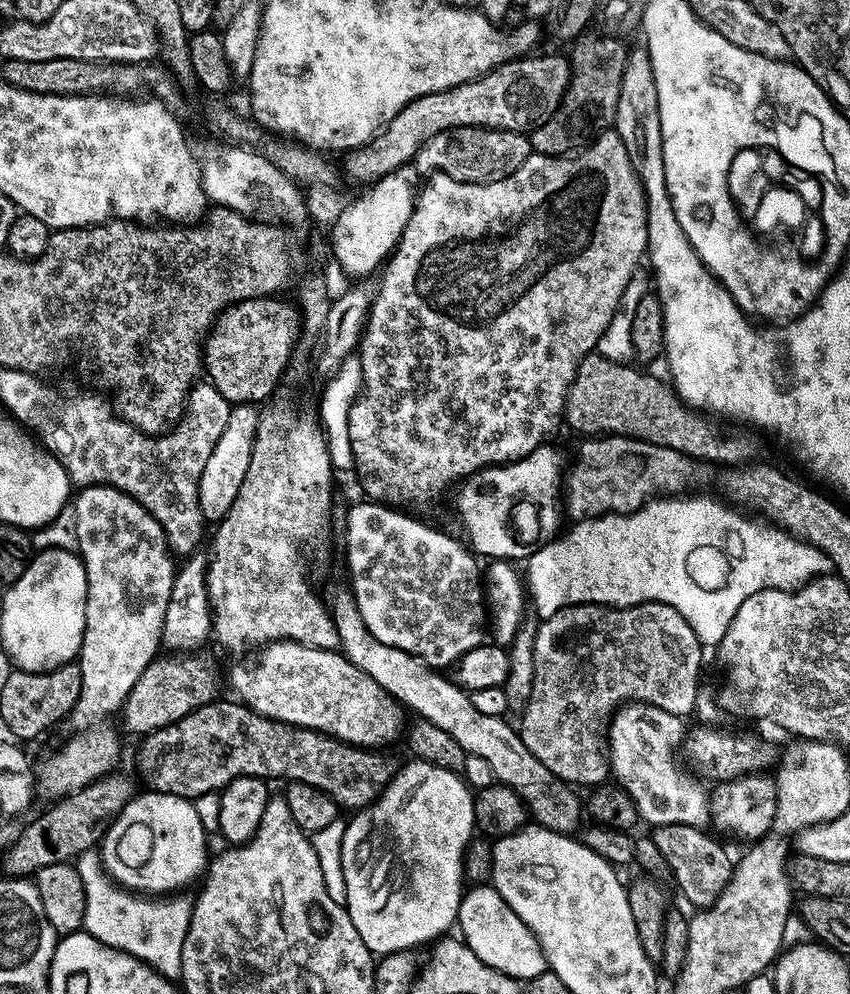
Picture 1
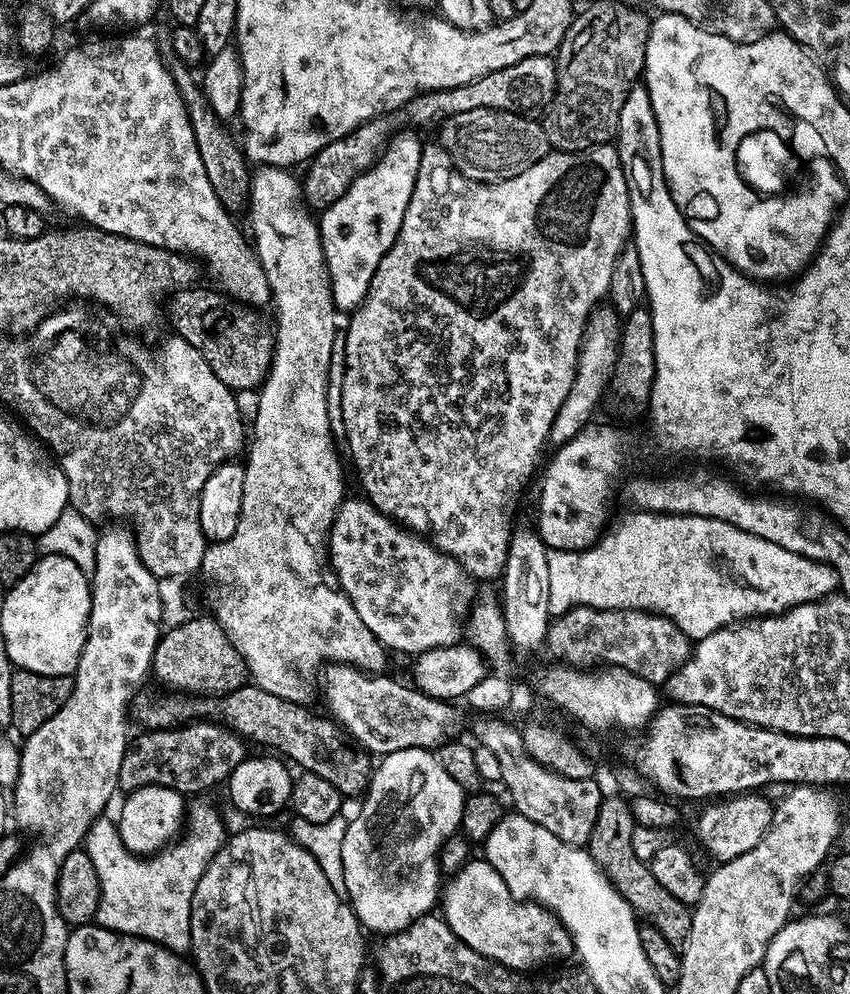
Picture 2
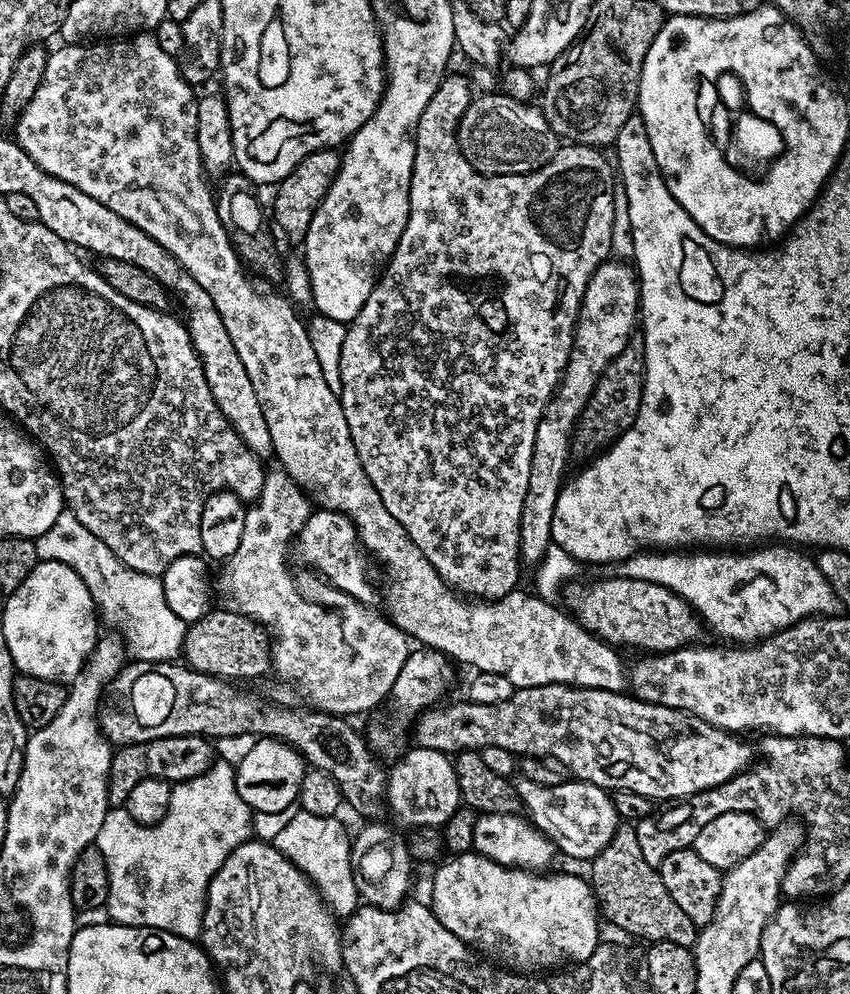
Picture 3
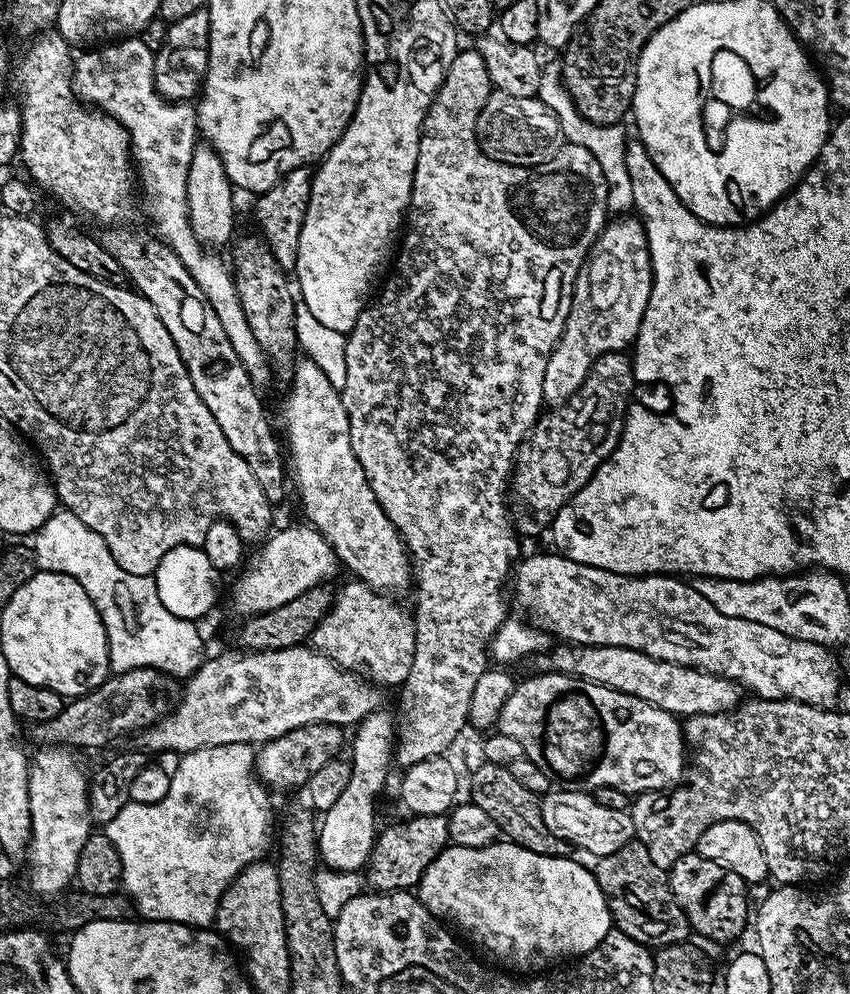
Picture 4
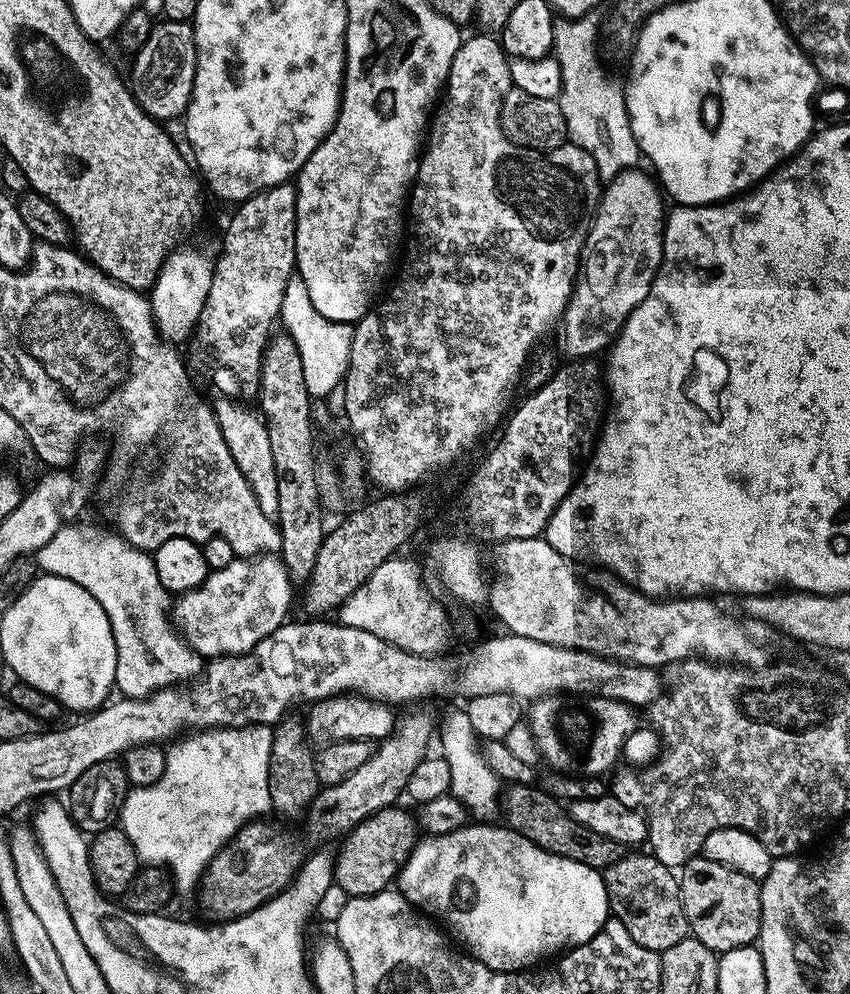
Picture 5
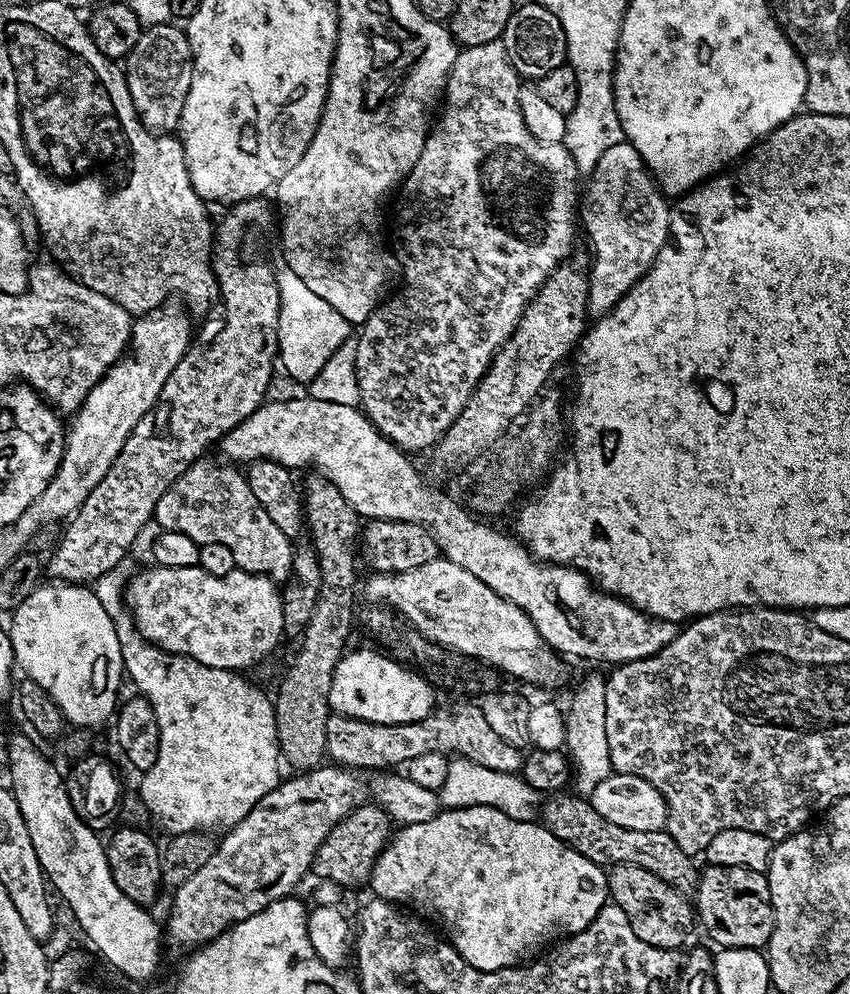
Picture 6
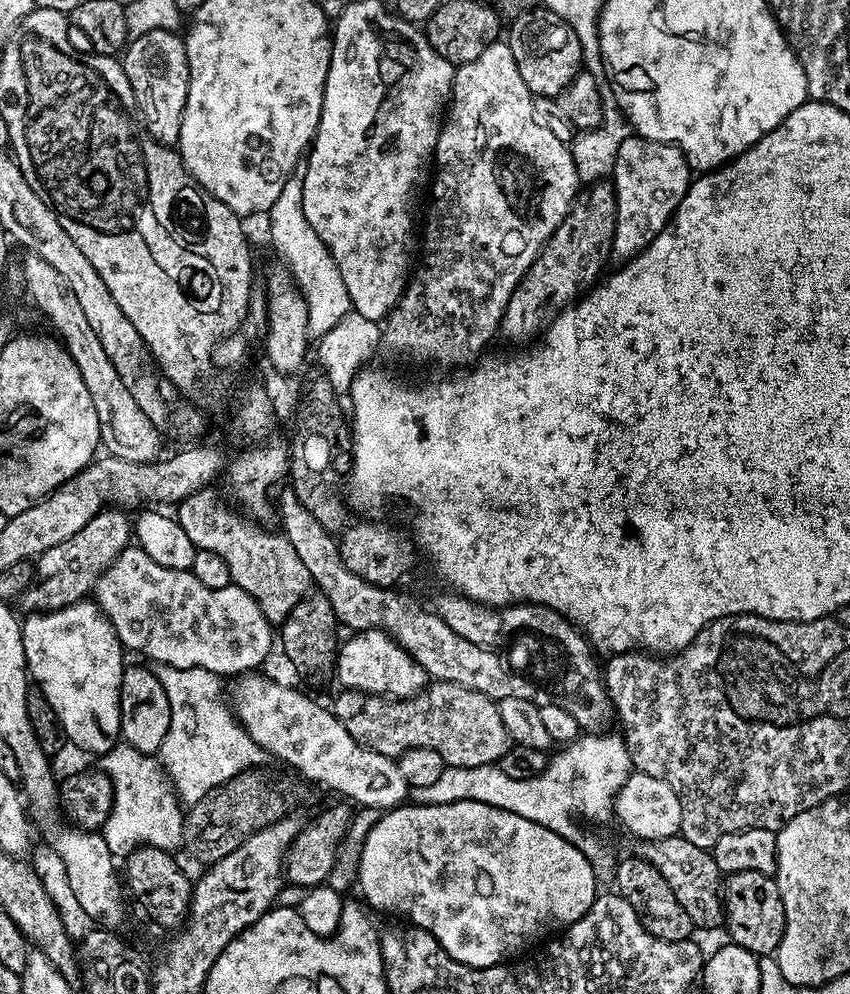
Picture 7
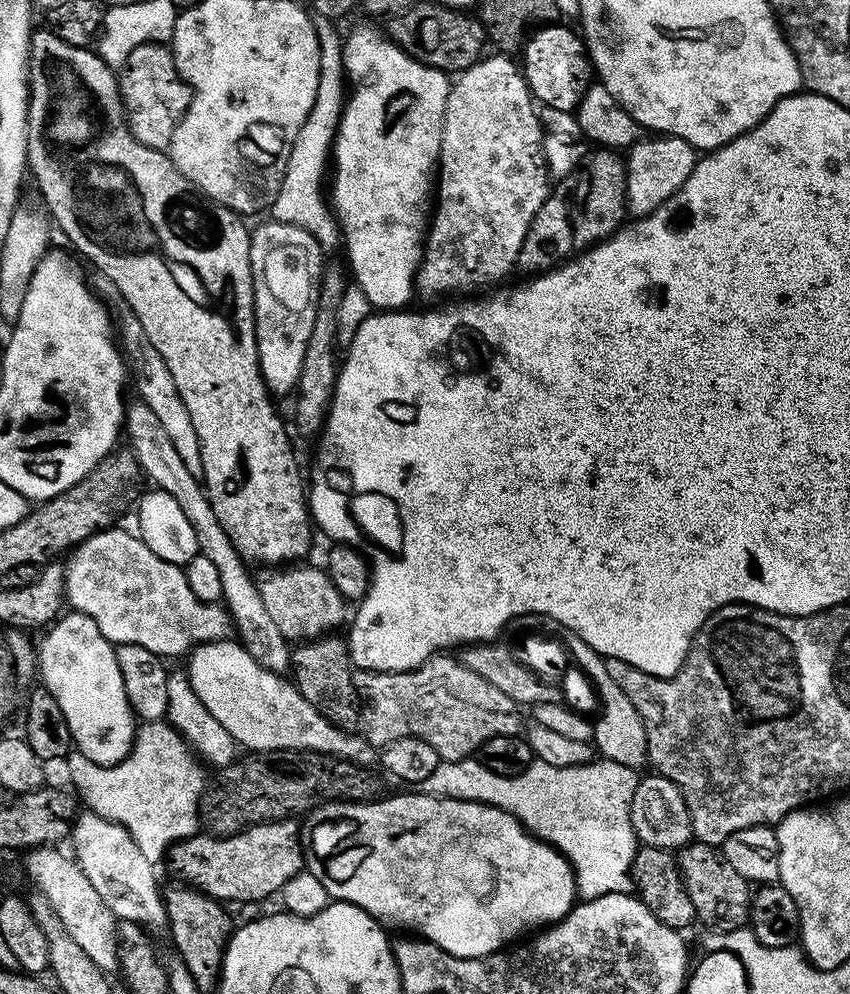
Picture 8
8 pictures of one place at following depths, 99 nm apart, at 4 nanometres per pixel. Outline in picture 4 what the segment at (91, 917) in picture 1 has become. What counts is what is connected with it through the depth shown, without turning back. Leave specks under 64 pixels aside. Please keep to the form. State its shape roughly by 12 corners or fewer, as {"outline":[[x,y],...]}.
{"outline":[[253,745],[185,752],[106,825],[143,919],[215,925],[265,859]]}

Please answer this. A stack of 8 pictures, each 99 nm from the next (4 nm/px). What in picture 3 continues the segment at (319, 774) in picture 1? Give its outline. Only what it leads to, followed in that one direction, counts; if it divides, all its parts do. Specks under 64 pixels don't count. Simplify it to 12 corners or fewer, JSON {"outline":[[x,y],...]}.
{"outline":[[175,736],[112,754],[109,805],[143,780],[179,782],[210,770],[213,741]]}

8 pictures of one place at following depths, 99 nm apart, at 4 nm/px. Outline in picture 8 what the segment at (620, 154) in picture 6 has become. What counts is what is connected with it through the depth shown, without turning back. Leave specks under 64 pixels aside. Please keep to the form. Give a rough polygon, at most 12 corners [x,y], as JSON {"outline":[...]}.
{"outline":[[677,136],[626,152],[626,208],[649,216],[690,178],[698,149]]}

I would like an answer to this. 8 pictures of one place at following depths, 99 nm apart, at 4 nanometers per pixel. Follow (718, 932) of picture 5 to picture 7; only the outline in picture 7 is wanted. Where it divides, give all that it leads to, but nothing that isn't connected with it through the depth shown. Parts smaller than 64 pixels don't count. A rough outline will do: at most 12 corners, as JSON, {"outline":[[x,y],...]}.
{"outline":[[731,873],[723,883],[731,943],[775,953],[786,910],[773,875]]}

